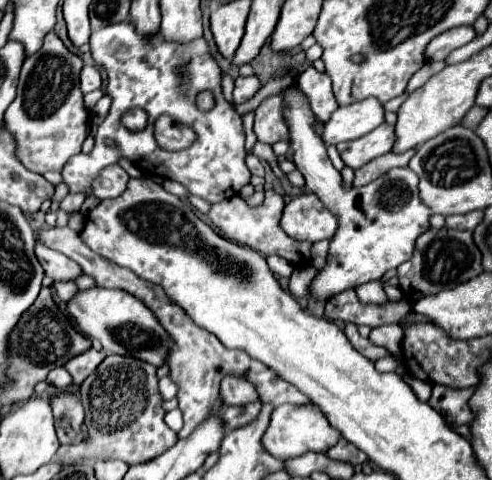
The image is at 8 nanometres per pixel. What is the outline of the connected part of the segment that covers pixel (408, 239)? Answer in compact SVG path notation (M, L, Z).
M291 84L289 88L283 90L283 98L285 98L285 108L283 108L283 120L287 124L287 130L289 130L289 148L291 148L291 160L295 164L295 168L305 176L305 186L307 190L311 190L313 194L319 196L319 200L337 214L339 218L339 230L337 234L333 236L331 240L331 246L329 246L329 256L327 256L327 262L325 266L315 274L315 278L311 280L309 284L309 300L313 302L327 302L329 298L345 292L345 290L351 290L351 288L357 288L365 282L371 282L371 280L381 280L383 274L387 270L393 270L397 268L399 264L403 264L405 260L409 260L413 256L413 250L415 250L415 240L425 232L429 230L429 216L431 216L431 210L419 200L419 190L417 190L417 174L411 170L411 168L393 168L389 170L387 174L383 174L381 178L369 182L367 186L363 188L343 188L341 186L341 174L339 170L333 168L333 164L329 162L329 156L327 156L327 148L321 140L321 136L315 132L315 116L309 108L309 100L305 98L305 94L299 90L297 84Z

